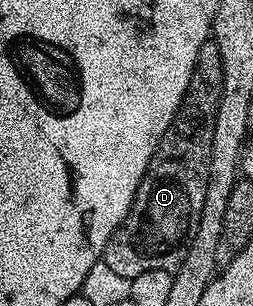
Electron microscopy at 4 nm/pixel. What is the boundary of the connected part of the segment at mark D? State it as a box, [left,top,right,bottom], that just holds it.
[102,41,220,280]

